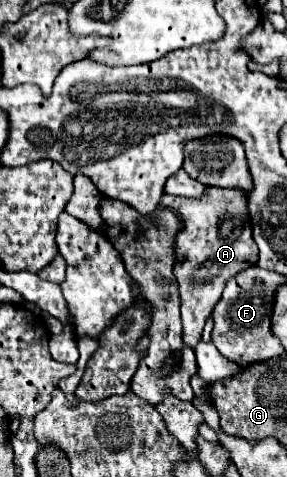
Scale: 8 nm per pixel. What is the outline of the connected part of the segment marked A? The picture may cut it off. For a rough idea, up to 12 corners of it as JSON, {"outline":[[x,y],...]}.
{"outline":[[163,195],[185,219],[175,277],[195,347],[229,277],[257,263],[247,195]]}

